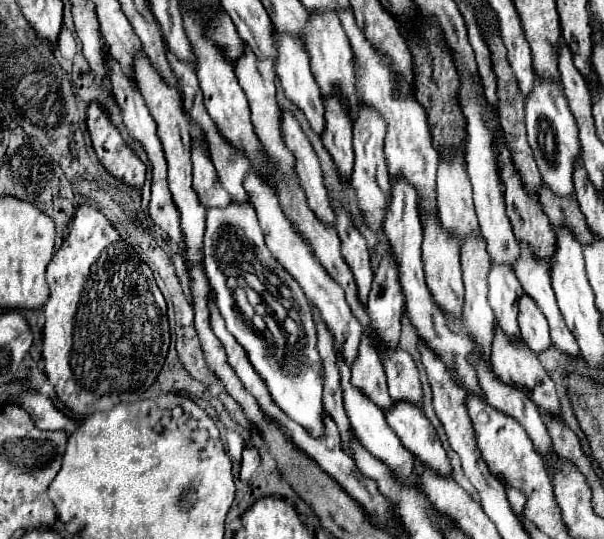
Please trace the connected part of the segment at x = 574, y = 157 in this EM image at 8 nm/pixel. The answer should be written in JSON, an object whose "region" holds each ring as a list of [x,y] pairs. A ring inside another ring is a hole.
{"region":[[[535,77],[533,93],[525,99],[525,121],[527,121],[527,135],[529,145],[535,153],[535,163],[541,171],[543,183],[557,195],[557,197],[573,197],[573,171],[581,159],[581,141],[579,129],[563,95],[563,89],[551,81],[543,81]]]}

